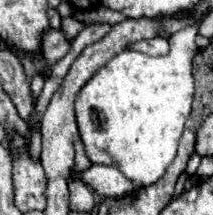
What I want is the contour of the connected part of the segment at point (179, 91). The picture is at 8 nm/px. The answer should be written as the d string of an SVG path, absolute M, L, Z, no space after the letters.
M196 26L184 28L178 34L172 34L170 52L166 56L148 56L136 50L124 50L116 54L108 64L104 64L78 92L76 96L76 120L80 128L80 138L86 148L86 156L92 164L116 166L126 174L136 186L154 184L166 168L172 164L178 140L182 136L184 124L192 110L194 100L194 76L192 76L192 56L196 54Z

